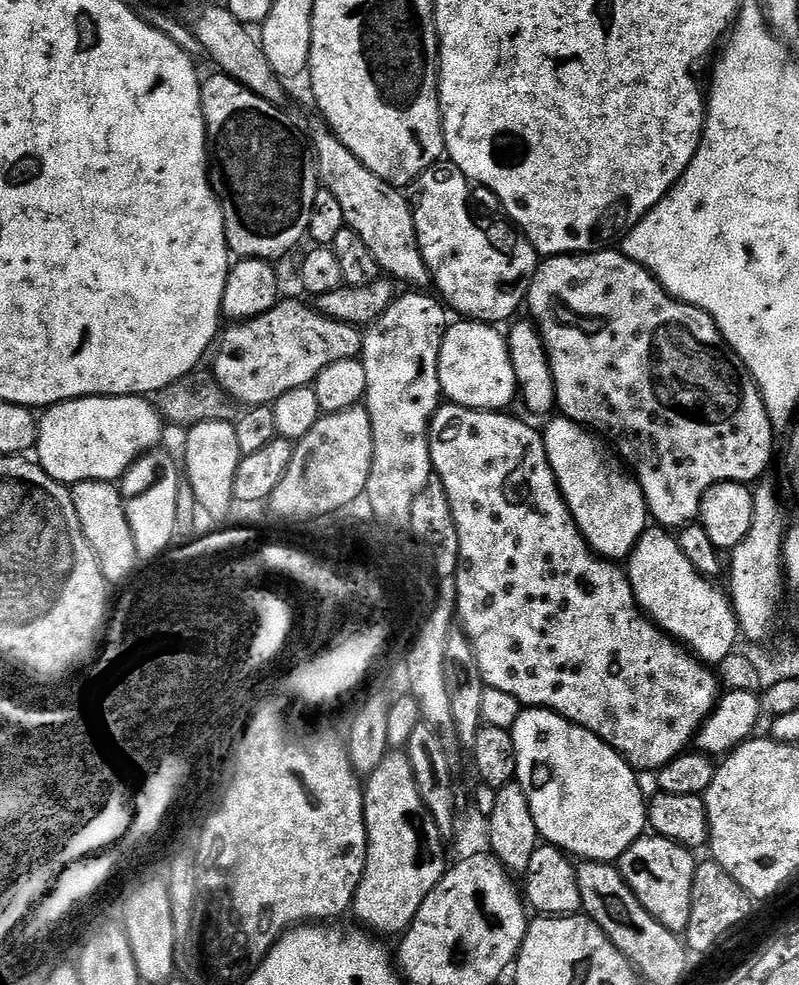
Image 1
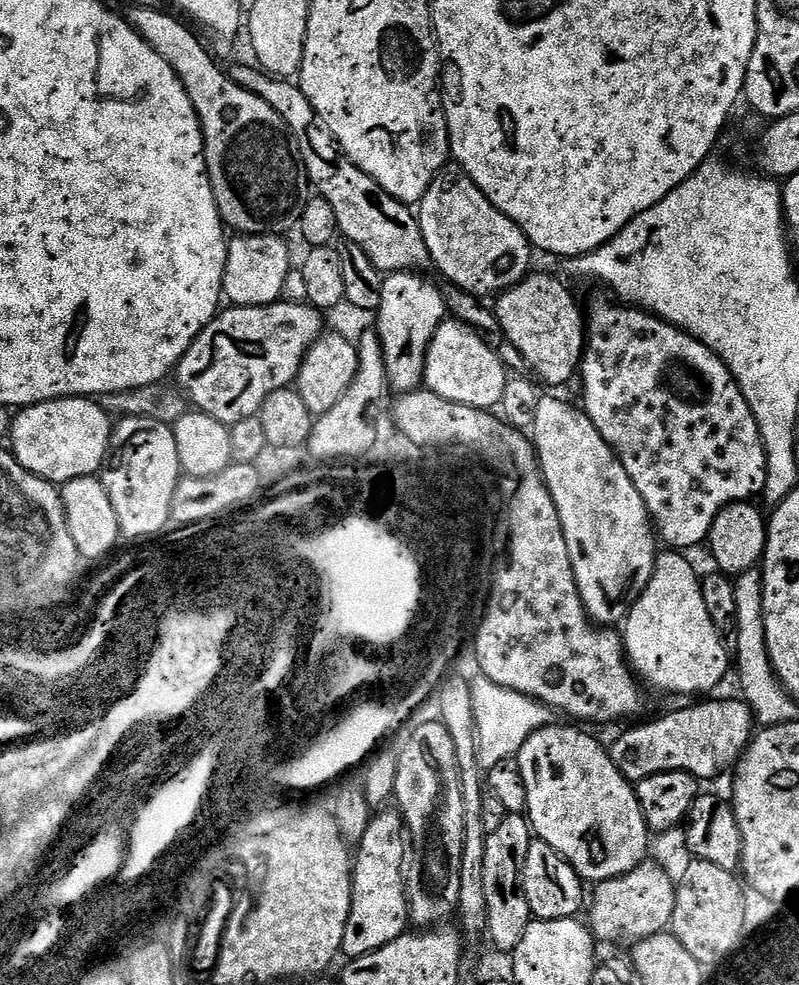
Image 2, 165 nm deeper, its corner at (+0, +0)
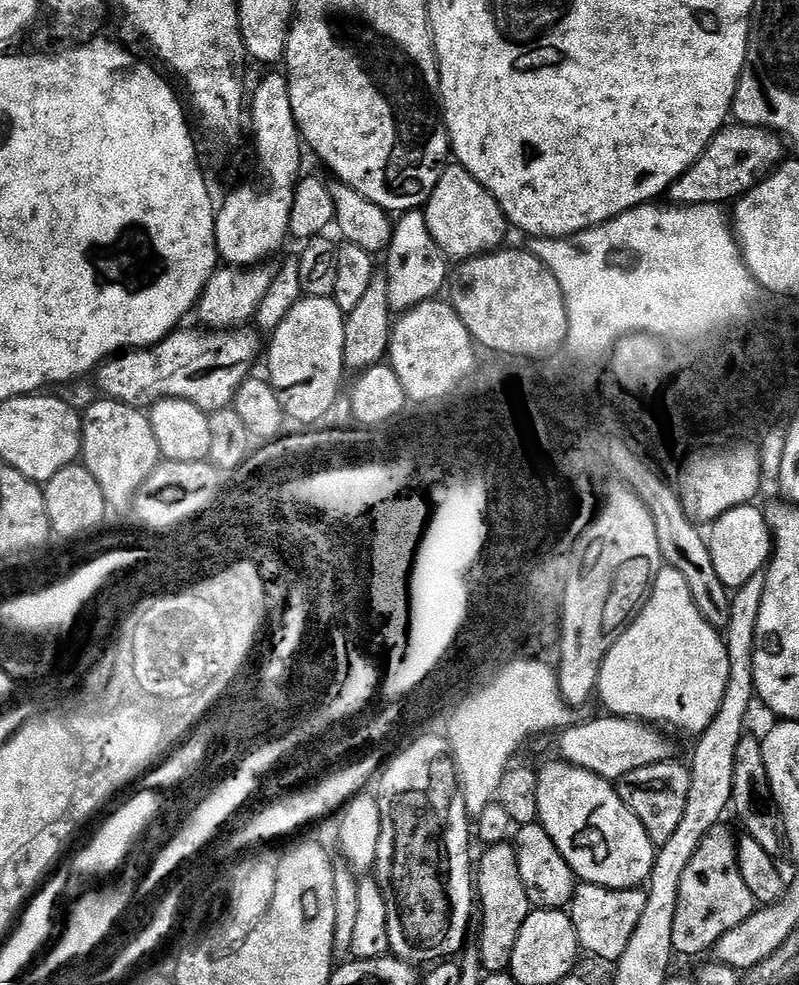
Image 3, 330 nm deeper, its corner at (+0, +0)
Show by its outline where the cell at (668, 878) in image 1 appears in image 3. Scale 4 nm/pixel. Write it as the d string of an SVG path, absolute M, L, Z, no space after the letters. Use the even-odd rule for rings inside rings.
M577 883L576 893L572 895L570 915L572 925L576 928L576 933L580 939L581 949L583 949L589 957L597 960L619 962L619 960L624 957L626 946L630 946L630 938L642 918L642 912L646 910L647 901L647 891L641 890L640 888L603 888L597 884Z

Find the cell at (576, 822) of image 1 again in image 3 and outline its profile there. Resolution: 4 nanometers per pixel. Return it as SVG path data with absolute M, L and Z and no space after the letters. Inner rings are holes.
M559 763L539 769L538 823L583 883L640 888L651 877L657 854L642 822L628 809L613 781L578 765Z

